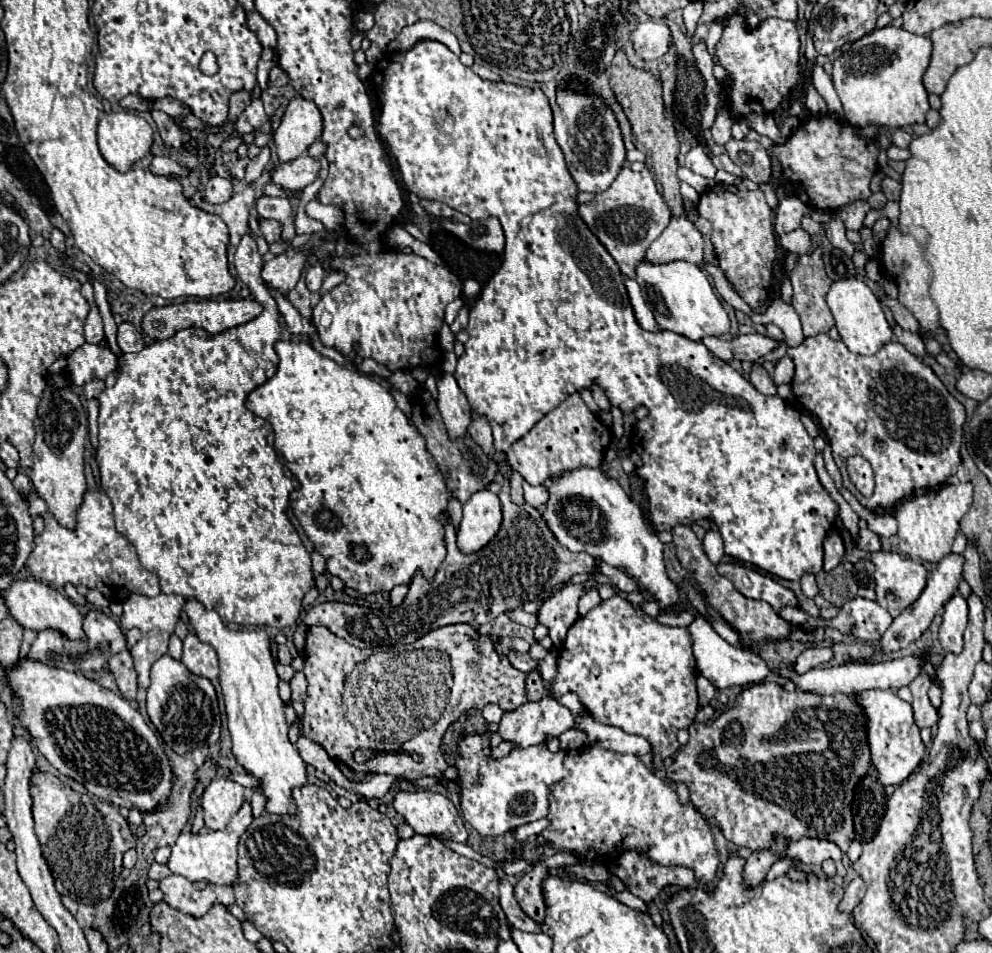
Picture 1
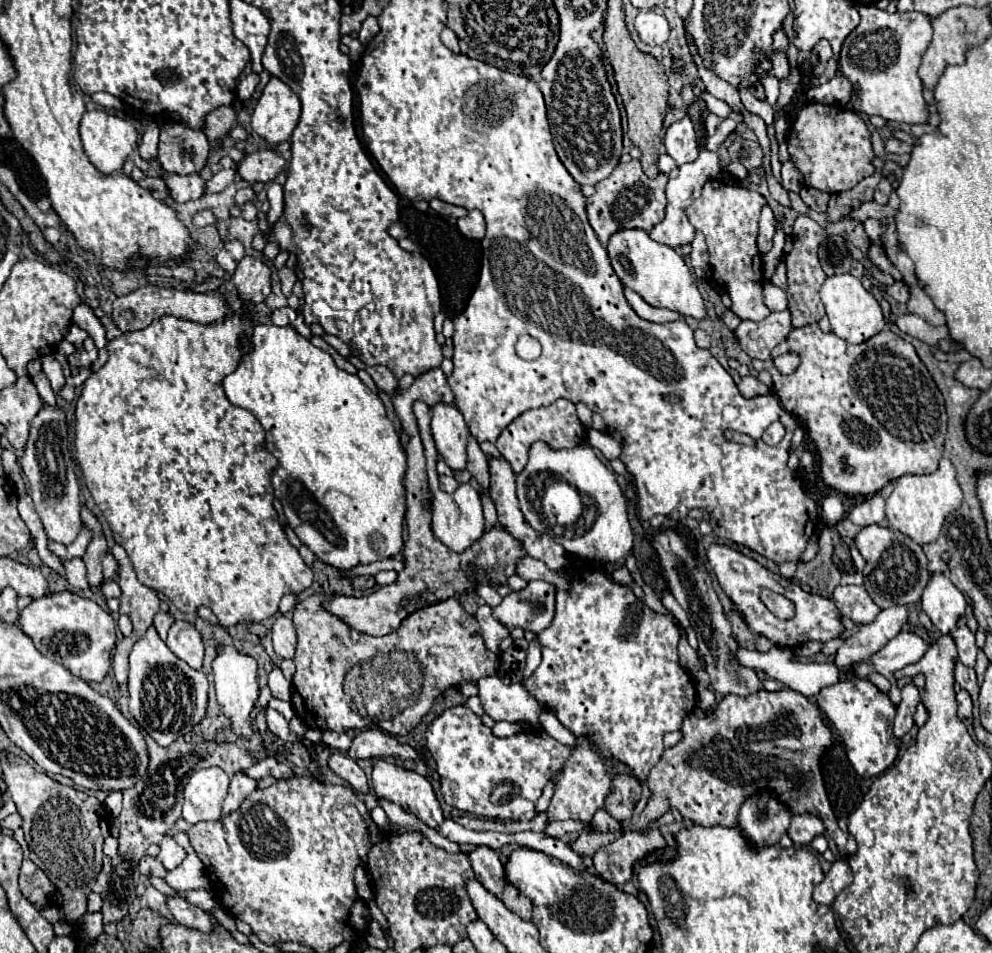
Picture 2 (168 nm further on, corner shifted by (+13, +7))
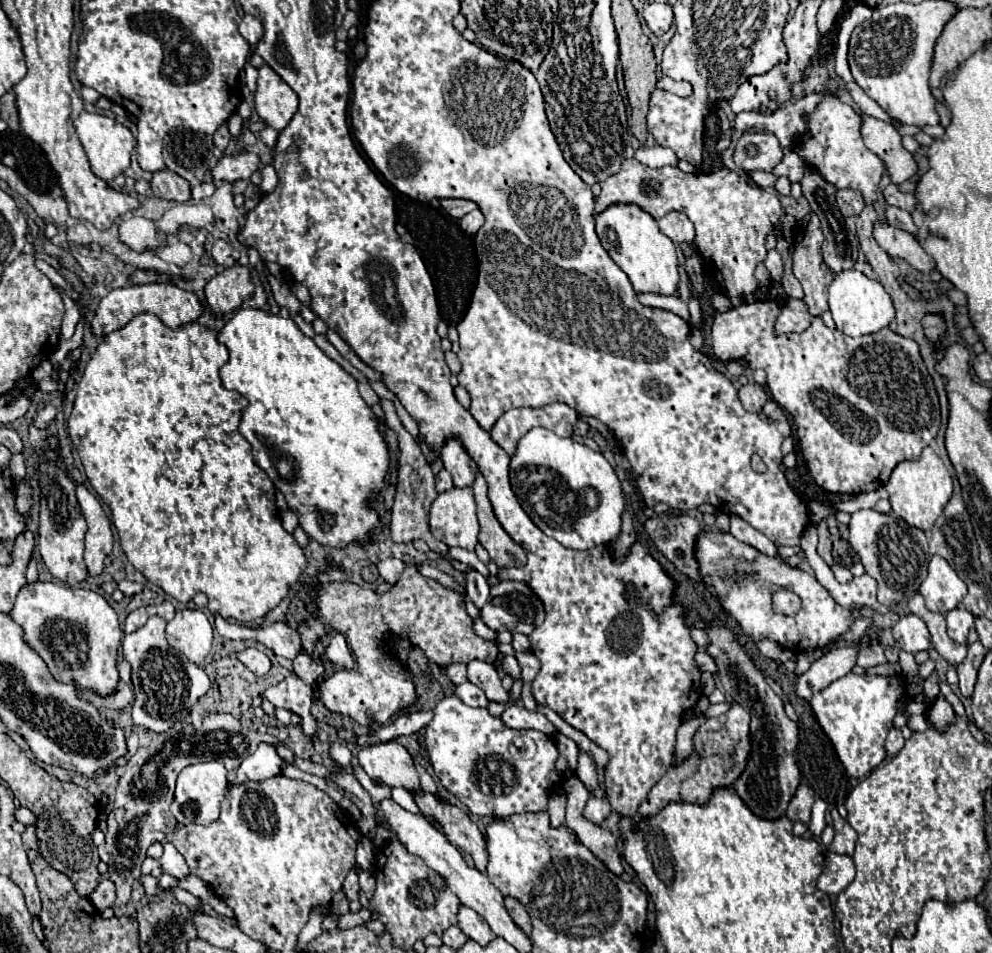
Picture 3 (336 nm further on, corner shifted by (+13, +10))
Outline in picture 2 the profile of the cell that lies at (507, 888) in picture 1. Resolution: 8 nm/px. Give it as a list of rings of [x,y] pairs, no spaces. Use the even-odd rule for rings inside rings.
[[[477,846],[473,852],[469,852],[469,860],[475,870],[475,878],[483,884],[483,888],[489,890],[493,896],[501,898],[507,882],[505,882],[505,868],[497,852],[487,846]]]

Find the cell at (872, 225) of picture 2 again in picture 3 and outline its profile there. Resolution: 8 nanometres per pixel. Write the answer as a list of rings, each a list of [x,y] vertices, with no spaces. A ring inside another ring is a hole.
[[[877,223],[873,235],[889,255],[905,259],[917,271],[931,273],[935,269],[935,259],[929,253],[925,253],[925,249],[919,245],[919,241],[913,235],[901,229],[895,229],[887,223],[885,225]]]

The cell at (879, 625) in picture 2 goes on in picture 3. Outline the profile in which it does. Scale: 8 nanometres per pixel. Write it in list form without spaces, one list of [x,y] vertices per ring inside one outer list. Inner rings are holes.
[[[843,647],[833,649],[831,653],[817,659],[803,677],[795,683],[795,693],[801,699],[811,699],[815,693],[825,689],[829,683],[837,681],[839,677],[847,675],[857,661],[857,647]]]

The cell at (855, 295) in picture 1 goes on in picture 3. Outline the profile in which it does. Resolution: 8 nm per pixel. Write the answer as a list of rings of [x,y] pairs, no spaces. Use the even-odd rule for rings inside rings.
[[[855,269],[839,273],[829,285],[829,309],[833,313],[837,329],[849,337],[863,337],[863,335],[881,331],[895,317],[893,301],[889,293],[883,289],[883,285]]]

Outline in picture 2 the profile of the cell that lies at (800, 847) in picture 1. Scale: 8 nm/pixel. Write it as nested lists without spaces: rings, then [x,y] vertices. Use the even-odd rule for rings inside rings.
[[[793,816],[787,834],[795,846],[809,846],[813,838],[825,834],[825,826],[817,816]]]

